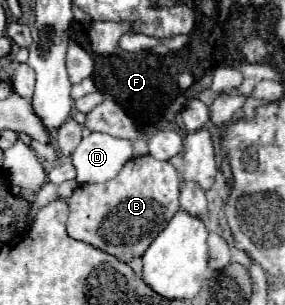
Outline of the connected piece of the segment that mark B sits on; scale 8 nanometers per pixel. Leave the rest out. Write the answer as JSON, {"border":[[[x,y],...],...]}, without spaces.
{"border":[[[152,155],[130,159],[116,179],[100,185],[80,185],[72,193],[68,199],[68,235],[128,263],[148,249],[180,209],[178,187],[180,177],[170,161],[156,161]]]}

